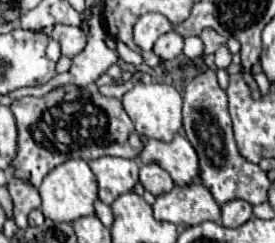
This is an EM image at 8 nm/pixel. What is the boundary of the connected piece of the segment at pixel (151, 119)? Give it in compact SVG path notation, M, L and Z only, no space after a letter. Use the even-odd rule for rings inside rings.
M138 82L124 94L122 104L140 136L170 142L172 136L182 128L182 96L172 84Z

